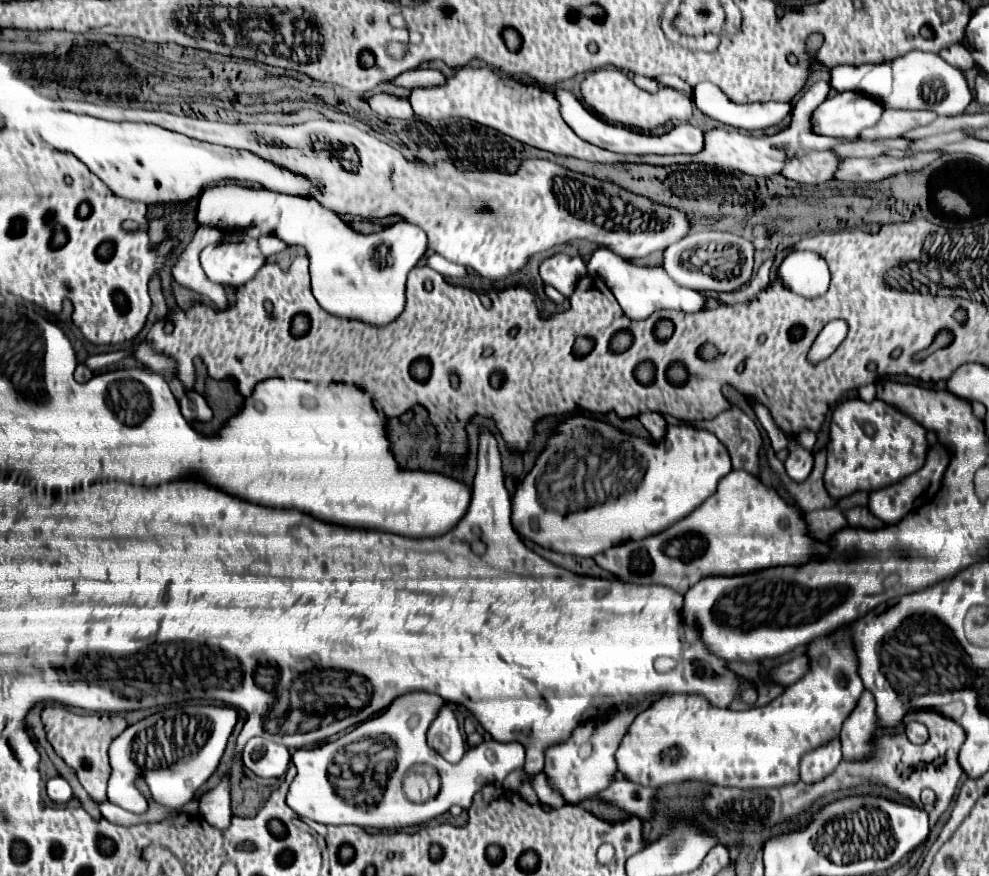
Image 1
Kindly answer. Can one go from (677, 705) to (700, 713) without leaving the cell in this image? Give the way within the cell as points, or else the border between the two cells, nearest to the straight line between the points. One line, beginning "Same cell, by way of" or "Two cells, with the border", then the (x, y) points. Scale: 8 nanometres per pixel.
Same cell, by way of (672, 723), (696, 722)

